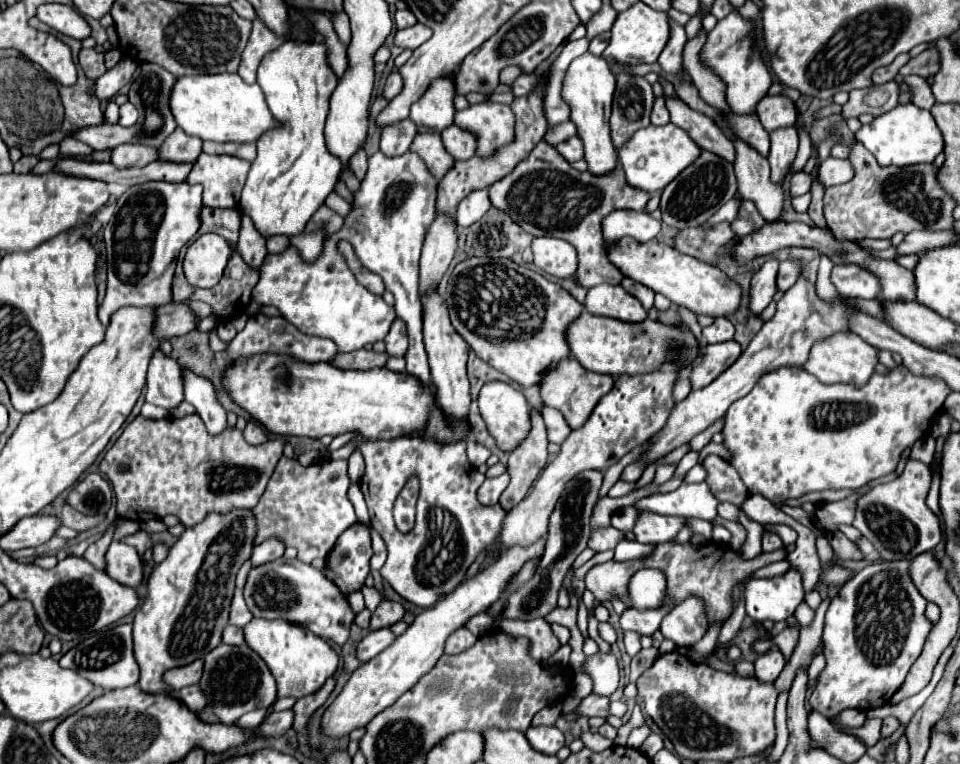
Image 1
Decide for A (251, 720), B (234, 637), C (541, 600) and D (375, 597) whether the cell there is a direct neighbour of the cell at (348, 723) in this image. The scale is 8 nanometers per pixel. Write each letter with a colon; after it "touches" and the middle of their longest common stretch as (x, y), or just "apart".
A: apart
B: apart
C: touches (545, 547)
D: apart

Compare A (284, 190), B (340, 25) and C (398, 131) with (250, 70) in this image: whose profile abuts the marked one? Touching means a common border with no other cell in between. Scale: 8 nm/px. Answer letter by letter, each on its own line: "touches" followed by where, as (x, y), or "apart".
A: touches (262, 59)
B: apart
C: apart

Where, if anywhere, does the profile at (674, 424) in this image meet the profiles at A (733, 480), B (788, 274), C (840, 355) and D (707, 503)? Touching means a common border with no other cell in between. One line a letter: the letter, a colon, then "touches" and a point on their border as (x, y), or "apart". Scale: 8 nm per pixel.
A: apart
B: touches (794, 282)
C: touches (819, 340)
D: apart

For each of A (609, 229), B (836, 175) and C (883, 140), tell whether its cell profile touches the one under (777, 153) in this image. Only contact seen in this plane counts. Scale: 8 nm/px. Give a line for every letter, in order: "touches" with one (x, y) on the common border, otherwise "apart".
A: apart
B: apart
C: apart

